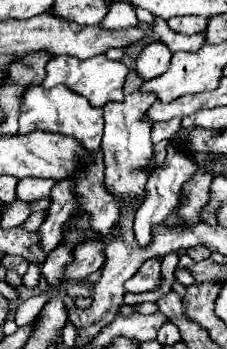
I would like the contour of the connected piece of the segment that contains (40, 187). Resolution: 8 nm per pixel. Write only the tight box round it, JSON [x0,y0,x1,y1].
[16,179,54,203]

